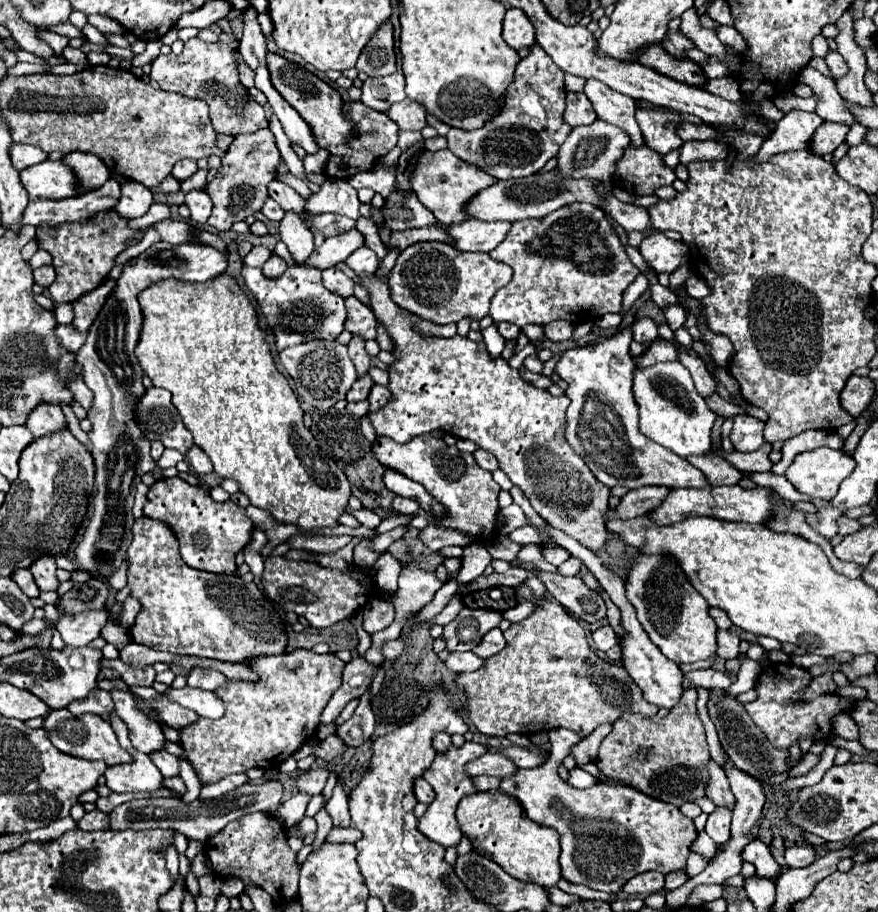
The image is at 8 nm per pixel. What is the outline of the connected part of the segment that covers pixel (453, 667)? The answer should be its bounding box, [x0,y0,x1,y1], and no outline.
[444,651,484,673]

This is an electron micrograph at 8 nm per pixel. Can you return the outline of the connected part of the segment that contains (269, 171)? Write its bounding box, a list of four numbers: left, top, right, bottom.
[206,129,282,231]

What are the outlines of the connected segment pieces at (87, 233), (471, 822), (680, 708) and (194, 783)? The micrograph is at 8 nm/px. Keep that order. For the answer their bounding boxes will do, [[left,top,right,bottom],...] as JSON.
[[36,211,134,303],[456,791,560,887],[594,687,710,807],[179,758,201,804]]

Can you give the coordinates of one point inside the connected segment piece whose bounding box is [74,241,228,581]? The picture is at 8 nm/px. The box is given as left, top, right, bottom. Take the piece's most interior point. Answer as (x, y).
(121, 452)

